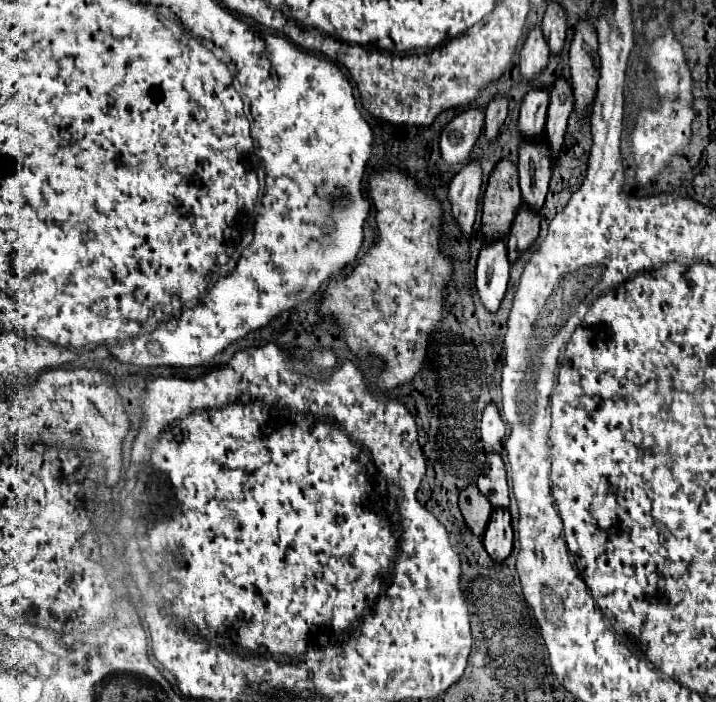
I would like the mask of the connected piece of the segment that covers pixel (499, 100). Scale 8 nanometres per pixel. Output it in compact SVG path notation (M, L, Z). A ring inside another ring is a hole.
M497 94L485 108L485 136L489 142L493 142L499 134L499 126L507 118L507 96Z

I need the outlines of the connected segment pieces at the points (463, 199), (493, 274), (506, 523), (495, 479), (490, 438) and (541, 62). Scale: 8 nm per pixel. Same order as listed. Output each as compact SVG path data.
M469 160L451 182L449 200L453 216L459 222L463 234L471 234L477 212L477 200L481 192L481 180L483 180L481 164L477 160Z
M505 240L483 244L477 262L477 292L489 312L497 312L509 282L509 260Z
M493 508L491 520L483 534L483 544L489 556L497 562L503 562L513 548L513 530L511 530L511 514L507 508Z
M499 452L487 454L487 470L477 480L479 490L491 502L491 506L509 506L509 486L507 486L507 470L499 456Z
M491 402L483 410L481 418L481 438L489 448L497 448L505 436L505 422L499 416L497 406Z
M541 24L529 28L527 40L519 52L519 68L523 78L533 78L537 72L543 72L549 60L549 46L545 44Z

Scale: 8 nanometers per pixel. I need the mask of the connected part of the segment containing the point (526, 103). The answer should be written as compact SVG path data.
M529 90L521 104L521 118L519 118L519 130L525 138L537 138L545 130L547 120L547 106L549 106L549 90Z

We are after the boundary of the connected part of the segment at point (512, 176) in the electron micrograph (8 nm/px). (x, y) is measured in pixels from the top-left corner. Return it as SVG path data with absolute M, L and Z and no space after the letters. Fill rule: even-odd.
M503 158L495 164L483 202L483 234L487 240L505 238L521 206L517 166Z

